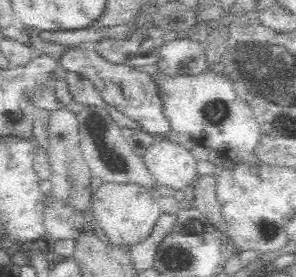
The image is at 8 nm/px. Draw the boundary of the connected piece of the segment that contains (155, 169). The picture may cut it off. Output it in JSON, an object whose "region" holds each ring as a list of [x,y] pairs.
{"region":[[[169,139],[154,141],[141,159],[156,185],[173,192],[190,191],[198,175],[198,161],[190,151]]]}

